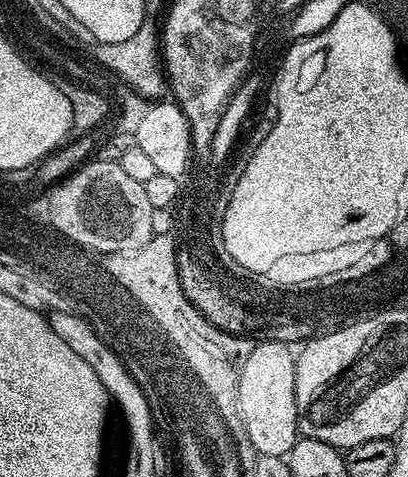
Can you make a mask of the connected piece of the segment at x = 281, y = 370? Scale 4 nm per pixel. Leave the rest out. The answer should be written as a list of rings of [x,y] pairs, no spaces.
[[[259,341],[251,355],[243,360],[246,374],[242,374],[242,418],[246,418],[249,445],[258,449],[259,455],[267,454],[277,458],[289,455],[299,440],[298,413],[296,412],[296,354],[285,342]]]

